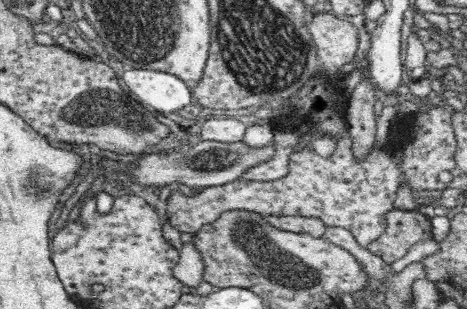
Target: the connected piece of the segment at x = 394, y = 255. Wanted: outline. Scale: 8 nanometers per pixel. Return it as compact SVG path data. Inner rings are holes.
M395 208L386 212L384 217L386 217L386 230L366 247L386 265L404 258L410 247L417 242L433 238L431 219L418 209Z

